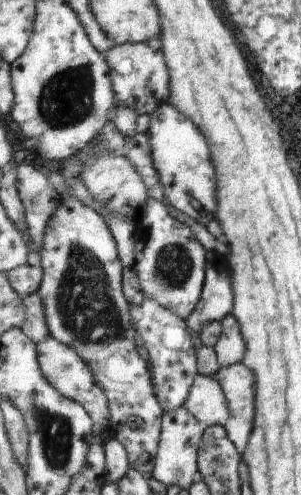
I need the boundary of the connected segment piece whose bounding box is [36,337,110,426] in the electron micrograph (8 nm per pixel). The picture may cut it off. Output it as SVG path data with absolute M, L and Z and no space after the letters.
M48 337L44 342L36 343L36 354L38 354L38 363L41 372L44 374L46 381L52 386L59 394L62 394L69 400L78 402L86 410L92 418L93 423L101 422L105 426L109 425L109 412L108 400L104 390L96 384L94 376L90 372L90 368L86 362L78 356L76 350L70 346L62 344L56 338Z

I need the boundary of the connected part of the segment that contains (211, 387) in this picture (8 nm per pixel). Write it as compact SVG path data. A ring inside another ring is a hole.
M198 374L190 388L184 408L206 427L226 426L230 418L226 396L216 378Z

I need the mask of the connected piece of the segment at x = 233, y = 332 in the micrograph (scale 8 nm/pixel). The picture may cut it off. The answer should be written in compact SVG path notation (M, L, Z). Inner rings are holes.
M228 314L221 324L222 335L213 348L217 355L218 365L224 367L241 363L246 352L246 342L240 332L238 320L234 318L234 314Z

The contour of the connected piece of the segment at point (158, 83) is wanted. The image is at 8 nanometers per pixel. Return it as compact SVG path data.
M158 37L139 44L126 43L116 45L105 54L106 62L110 66L112 89L117 106L134 106L136 114L150 115L160 104L168 102L170 96L170 74L164 62L162 44Z

